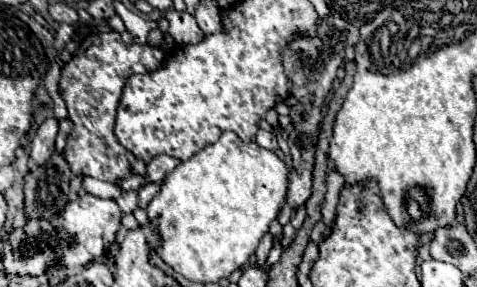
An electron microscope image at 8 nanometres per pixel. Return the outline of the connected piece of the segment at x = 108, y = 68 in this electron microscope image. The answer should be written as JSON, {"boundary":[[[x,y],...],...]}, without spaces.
{"boundary":[[[88,33],[80,41],[80,51],[70,63],[62,67],[60,95],[68,107],[68,119],[72,121],[72,131],[66,139],[64,157],[70,171],[80,177],[96,177],[108,183],[118,183],[132,175],[132,165],[136,157],[124,149],[114,137],[114,115],[120,103],[124,83],[130,75],[154,72],[164,65],[166,53],[160,47],[150,45],[130,45],[126,47],[120,33]]]}

